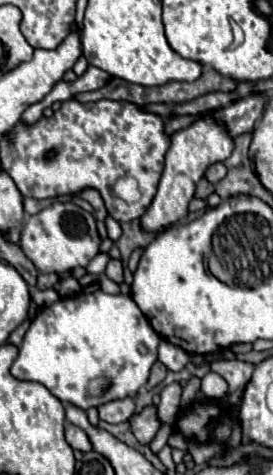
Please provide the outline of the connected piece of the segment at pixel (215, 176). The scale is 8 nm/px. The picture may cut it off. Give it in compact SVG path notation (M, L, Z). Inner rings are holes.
M214 163L214 165L210 165L210 167L206 169L206 175L204 175L204 177L214 185L214 183L218 183L220 179L226 177L226 167L224 167L222 163Z

